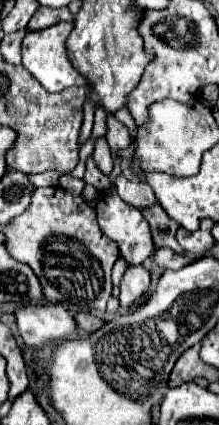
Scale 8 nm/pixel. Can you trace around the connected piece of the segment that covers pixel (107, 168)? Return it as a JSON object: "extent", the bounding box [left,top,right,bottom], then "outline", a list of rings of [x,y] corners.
{"extent":[93,137,113,175],"outline":[[[101,137],[95,141],[95,151],[93,151],[93,159],[99,167],[101,173],[109,175],[113,171],[113,157],[111,157],[111,151],[109,151],[109,145],[107,145],[107,139]]]}

